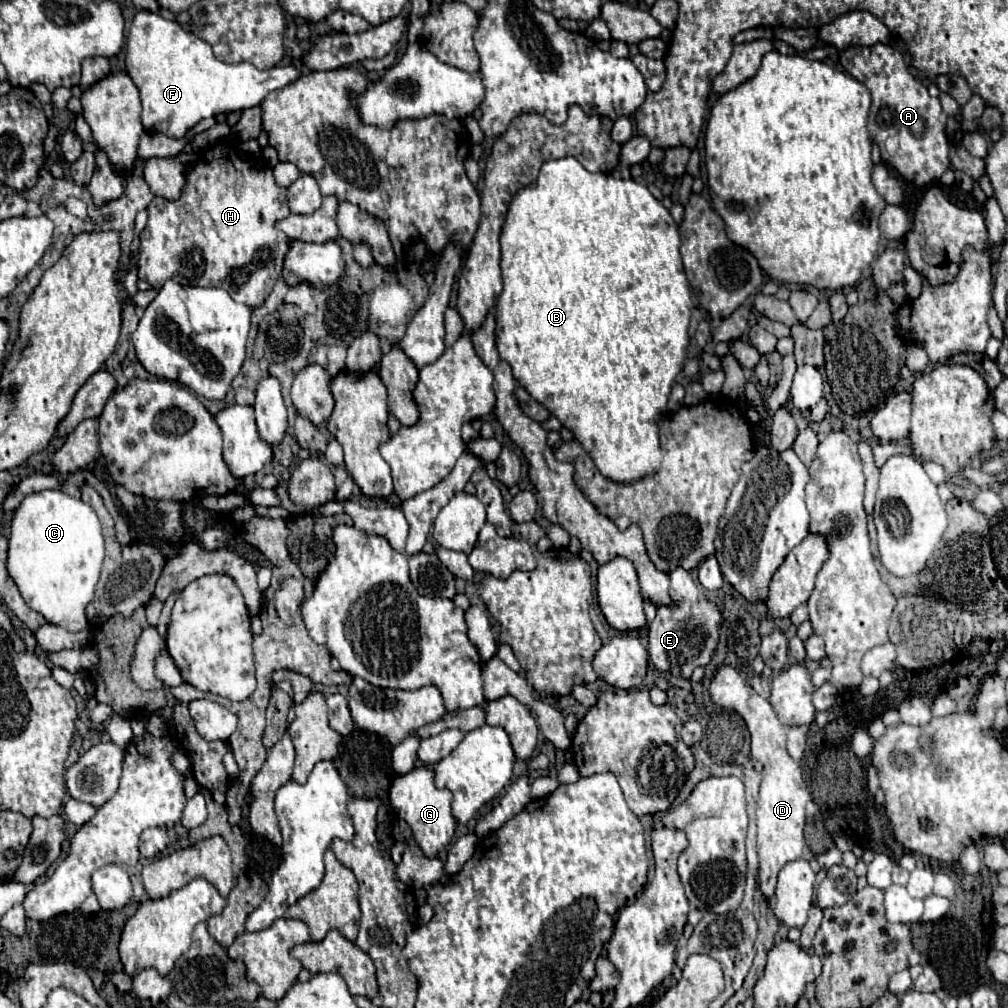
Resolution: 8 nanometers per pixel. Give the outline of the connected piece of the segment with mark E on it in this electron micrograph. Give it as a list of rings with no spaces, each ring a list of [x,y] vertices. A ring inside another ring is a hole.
[[[677,567],[669,573],[671,587],[669,593],[677,601],[675,607],[659,607],[653,623],[649,625],[649,659],[661,673],[671,673],[677,677],[689,679],[695,667],[705,667],[715,653],[719,641],[719,621],[721,613],[715,603],[711,603],[697,583],[691,579],[691,573]]]

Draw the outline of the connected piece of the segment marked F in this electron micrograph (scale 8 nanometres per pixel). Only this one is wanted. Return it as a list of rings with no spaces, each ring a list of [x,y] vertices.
[[[137,11],[133,17],[125,63],[141,95],[143,127],[149,133],[163,133],[175,139],[183,139],[201,119],[255,107],[267,93],[283,89],[301,77],[299,65],[259,71],[249,63],[231,65],[219,61],[205,41],[183,31],[177,21],[167,21],[153,11]]]

